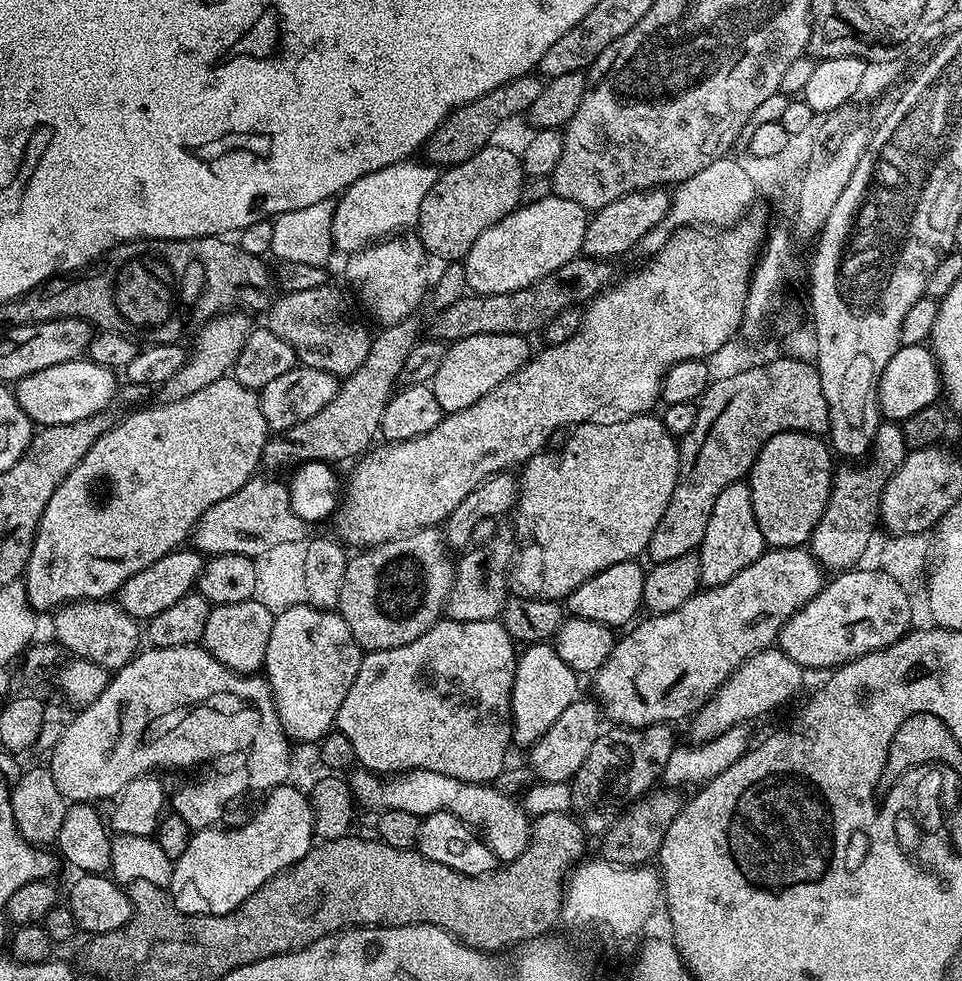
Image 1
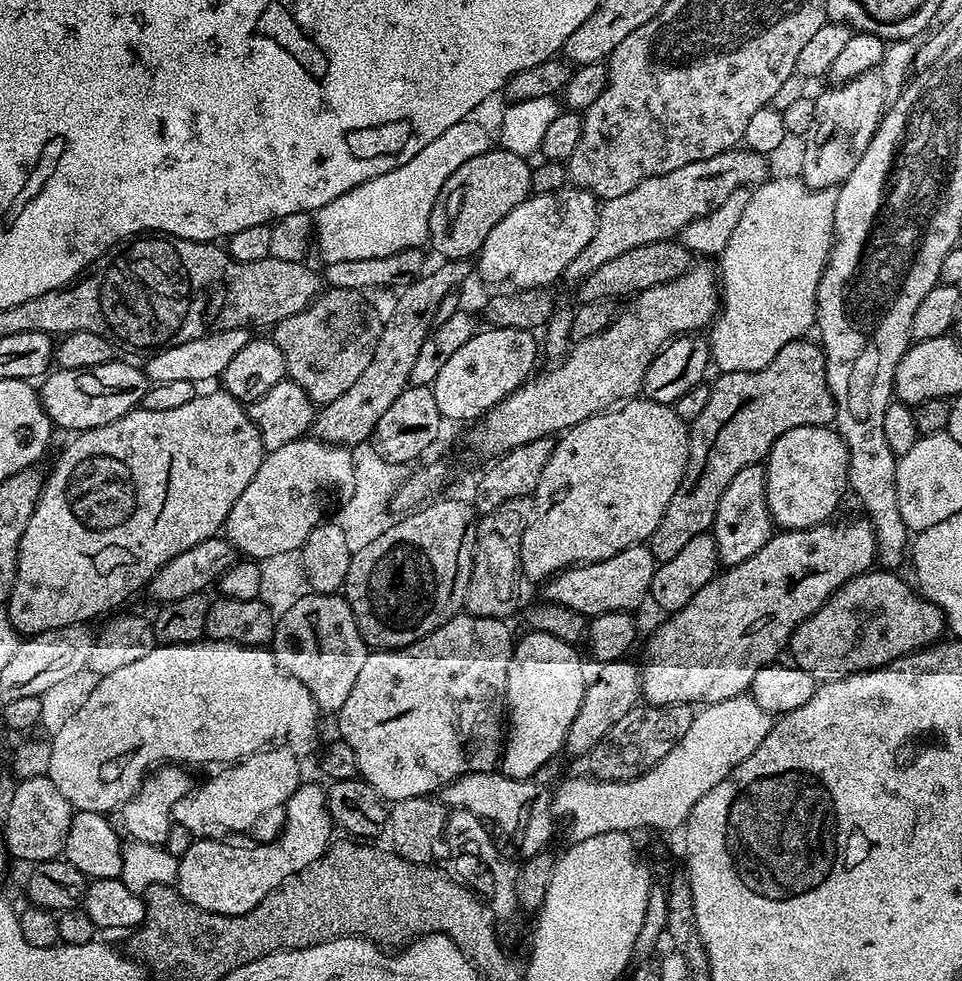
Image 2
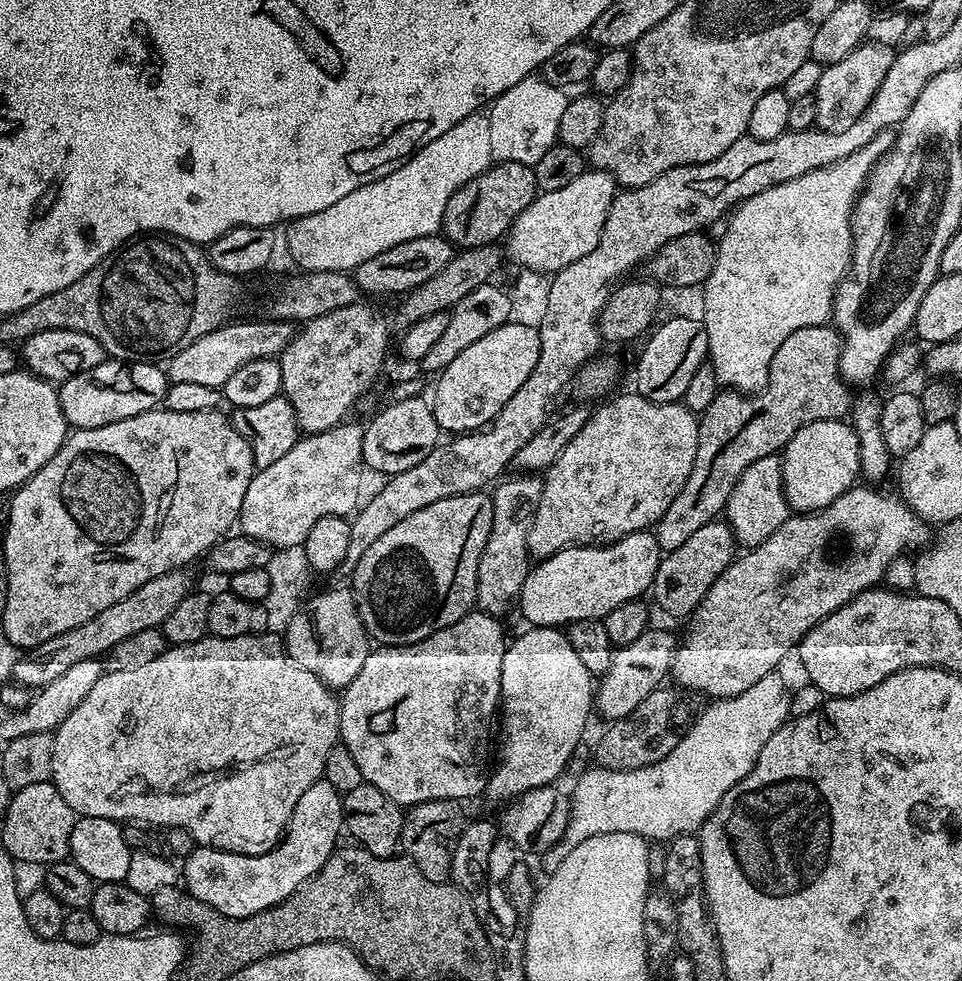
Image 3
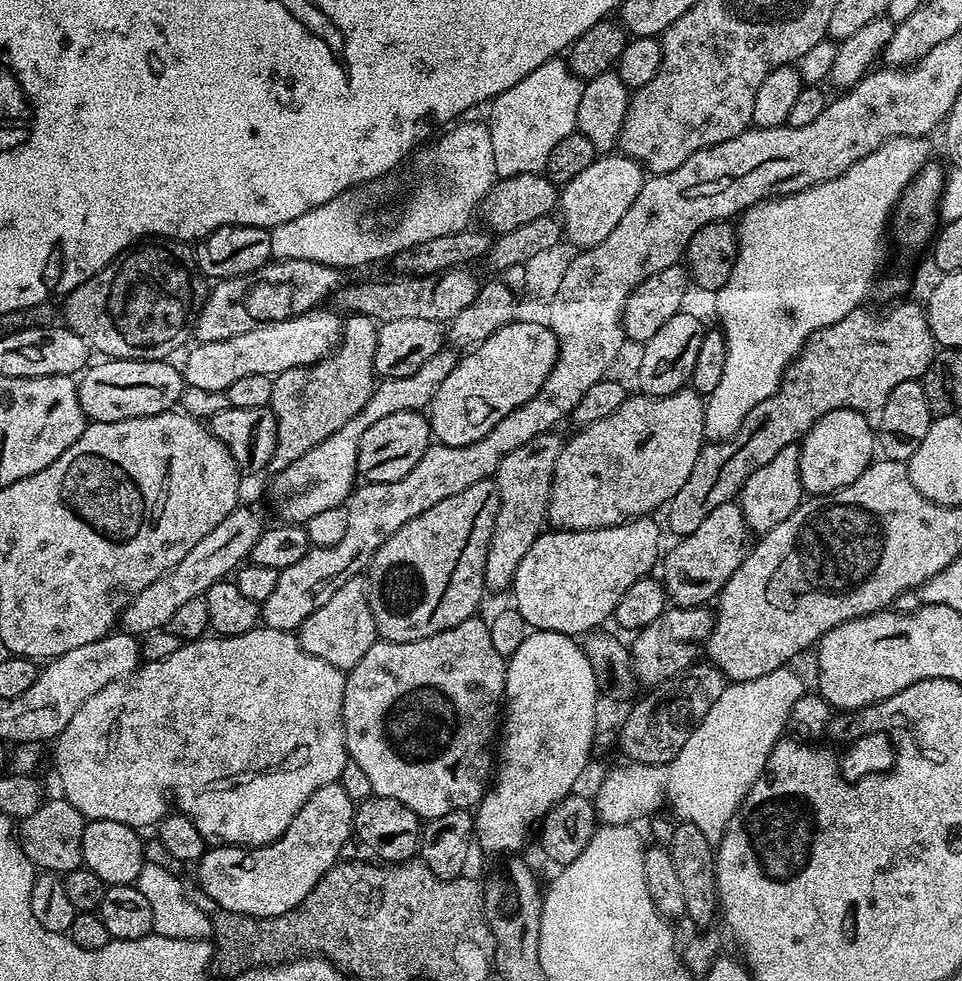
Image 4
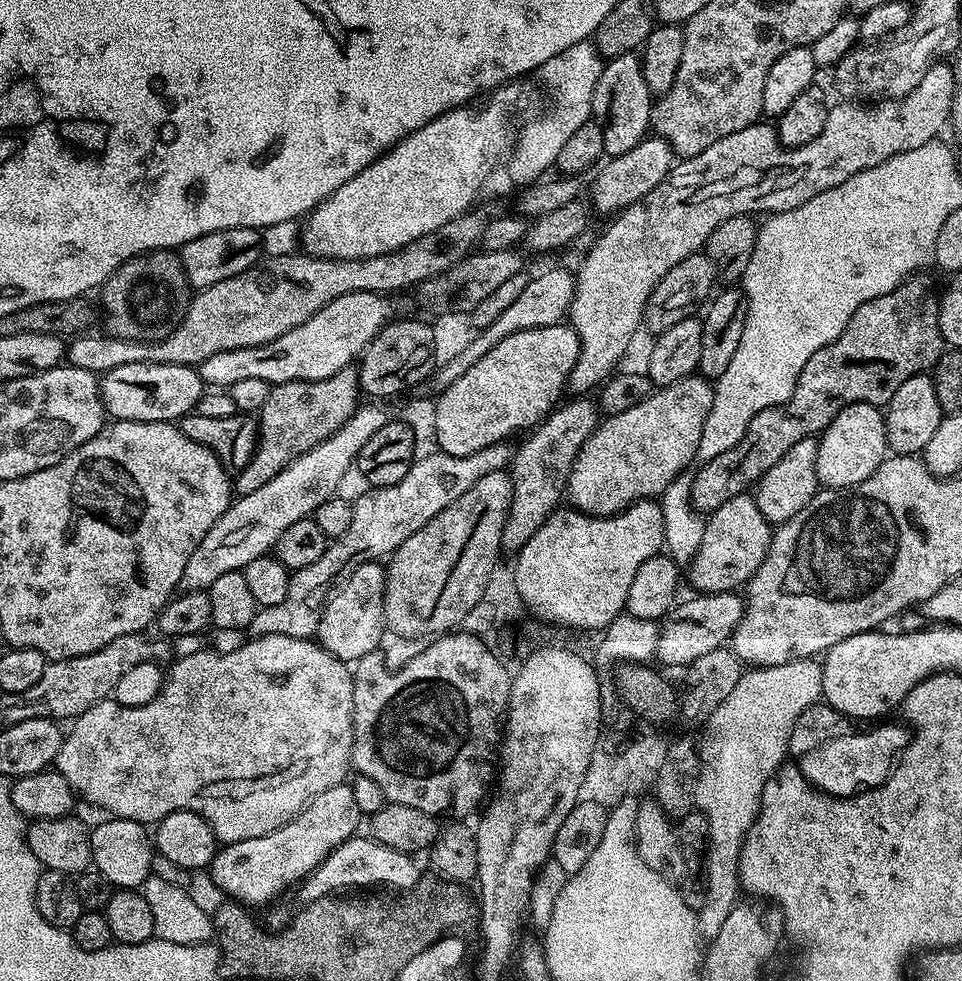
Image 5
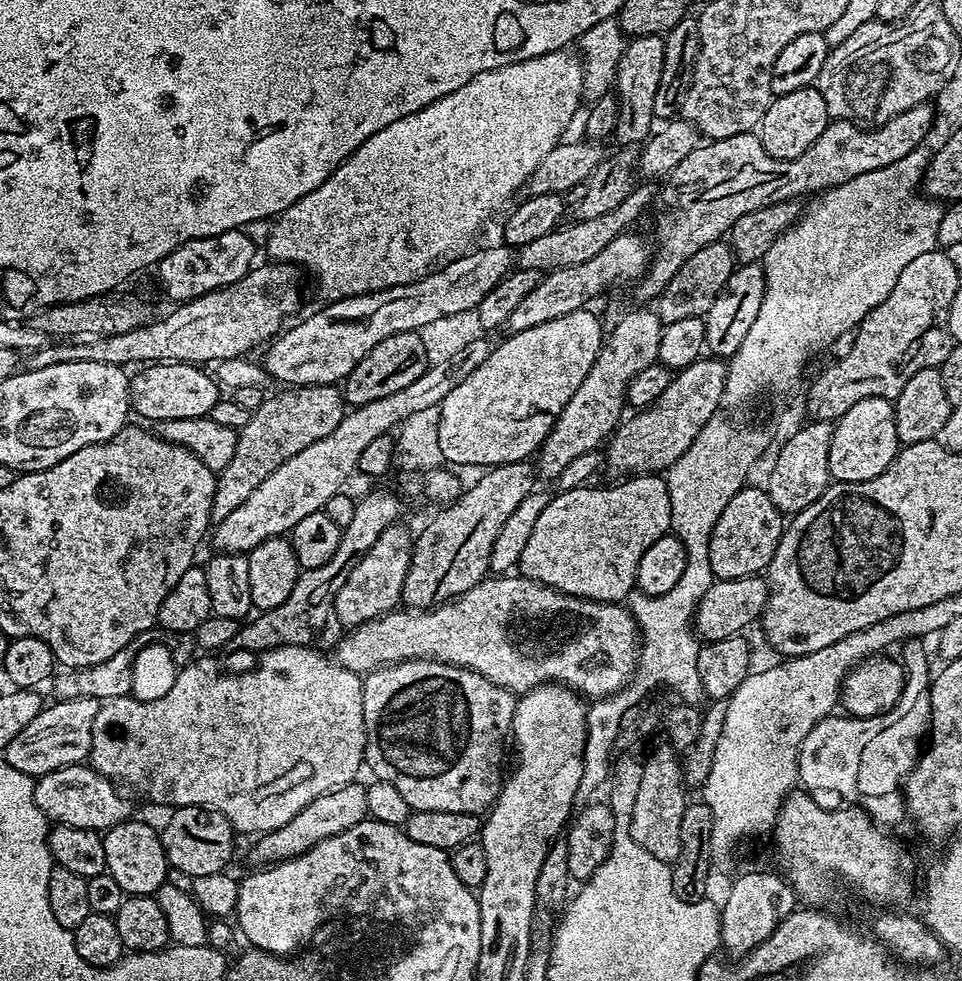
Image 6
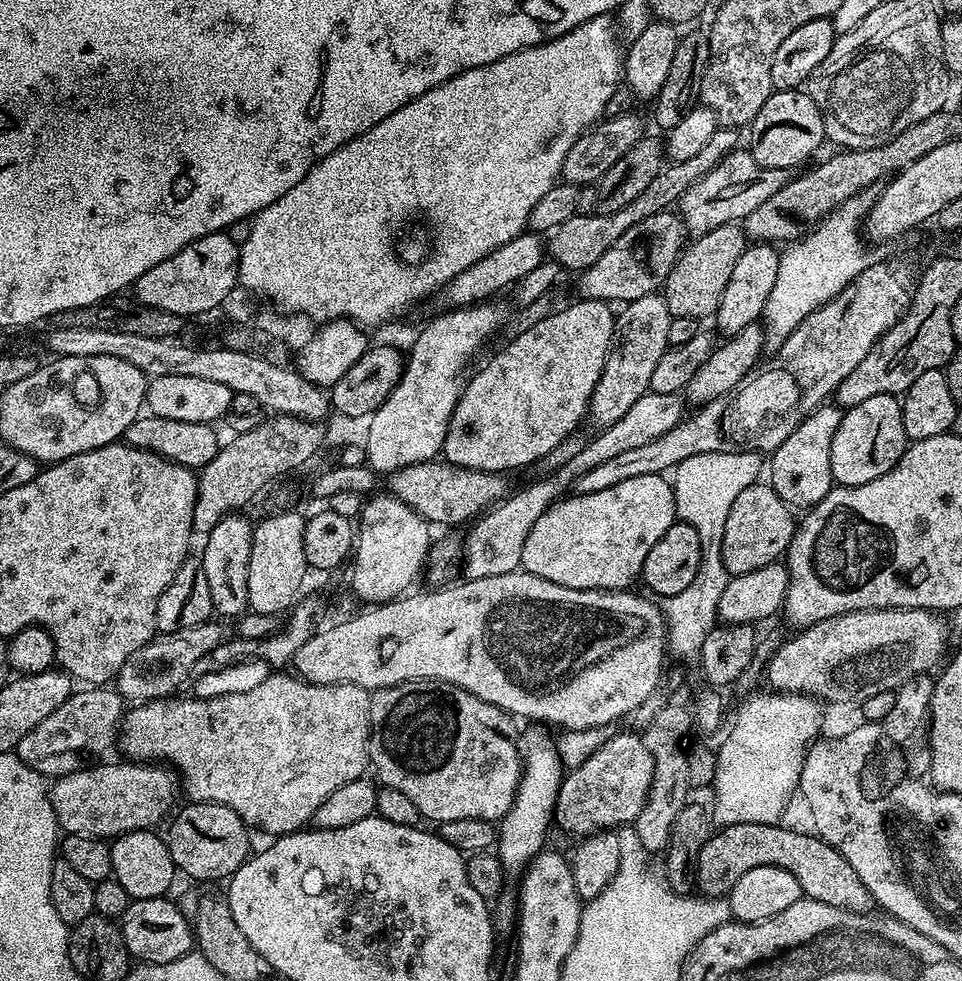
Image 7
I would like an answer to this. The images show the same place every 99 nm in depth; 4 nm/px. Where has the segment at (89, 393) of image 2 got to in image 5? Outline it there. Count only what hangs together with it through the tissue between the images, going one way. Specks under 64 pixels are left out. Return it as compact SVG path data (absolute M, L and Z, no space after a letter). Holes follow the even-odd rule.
M130 362L130 366L118 366L110 370L109 372L103 373L102 379L100 380L100 397L104 400L105 413L112 420L137 420L138 422L176 422L181 418L189 415L197 407L200 399L203 398L206 393L206 385L204 380L200 377L199 371L195 367L187 364L143 364L142 362Z

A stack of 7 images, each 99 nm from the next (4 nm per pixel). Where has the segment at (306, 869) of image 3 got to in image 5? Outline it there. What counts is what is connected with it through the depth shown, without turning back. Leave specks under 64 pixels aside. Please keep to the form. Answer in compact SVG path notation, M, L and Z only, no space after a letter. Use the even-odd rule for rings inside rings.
M351 783L336 784L309 800L295 818L273 833L224 844L212 859L212 880L233 901L245 906L268 904L287 888L295 889L342 842L357 835L360 820Z

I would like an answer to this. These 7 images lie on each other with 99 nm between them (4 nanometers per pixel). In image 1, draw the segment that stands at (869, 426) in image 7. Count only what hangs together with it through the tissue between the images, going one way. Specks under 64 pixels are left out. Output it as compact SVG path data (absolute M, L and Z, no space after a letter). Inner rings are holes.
M783 432L774 434L758 454L746 483L754 502L754 518L758 518L758 530L762 530L765 545L772 548L799 548L807 545L812 538L814 526L826 510L830 498L832 477L834 475L834 453L819 435L810 432Z

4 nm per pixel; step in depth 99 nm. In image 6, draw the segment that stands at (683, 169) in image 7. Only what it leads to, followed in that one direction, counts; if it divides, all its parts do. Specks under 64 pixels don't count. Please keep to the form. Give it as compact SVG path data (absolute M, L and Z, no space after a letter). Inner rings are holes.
M640 183L633 187L630 194L626 194L626 199L615 210L601 214L598 218L576 220L571 222L572 224L565 223L563 226L554 229L550 234L542 234L542 238L538 238L534 242L526 242L526 246L522 246L518 250L519 267L526 270L538 270L542 274L547 274L555 268L579 266L581 262L594 258L594 254L602 254L602 250L606 250L606 246L610 246L610 242L614 242L614 238L618 238L622 232L629 231L633 227L632 223L647 208L649 211L654 200L654 191L652 192L651 186L648 185L651 183Z

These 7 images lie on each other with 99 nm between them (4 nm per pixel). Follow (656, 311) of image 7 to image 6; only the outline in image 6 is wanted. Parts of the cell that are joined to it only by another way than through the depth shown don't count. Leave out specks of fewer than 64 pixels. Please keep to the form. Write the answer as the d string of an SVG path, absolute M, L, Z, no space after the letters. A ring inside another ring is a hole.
M636 308L633 312L626 313L613 328L607 329L604 343L600 345L598 358L594 358L594 366L590 366L590 374L586 374L586 378L582 378L582 386L578 386L578 390L574 390L574 398L570 398L570 402L566 402L566 410L562 410L562 414L558 414L550 434L541 442L539 452L535 453L534 464L539 475L541 472L542 475L549 476L549 478L559 476L563 468L570 466L570 462L574 462L574 458L587 452L597 451L616 431L617 424L621 423L626 412L628 383L642 370L646 370L646 366L659 361L658 346L662 342L663 333L659 316L655 311L648 309L647 312L644 308Z

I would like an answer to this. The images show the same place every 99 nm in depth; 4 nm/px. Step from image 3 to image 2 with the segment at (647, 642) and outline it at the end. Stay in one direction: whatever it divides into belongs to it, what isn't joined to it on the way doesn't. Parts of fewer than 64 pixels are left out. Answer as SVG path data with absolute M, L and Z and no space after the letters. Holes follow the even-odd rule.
M625 658L609 664L600 664L598 668L600 673L597 674L596 680L587 681L582 706L564 739L564 748L570 755L587 757L592 748L598 746L606 730L610 730L610 726L614 726L618 718L623 718L629 710L637 707L641 699L640 668L632 665L630 661L631 659Z

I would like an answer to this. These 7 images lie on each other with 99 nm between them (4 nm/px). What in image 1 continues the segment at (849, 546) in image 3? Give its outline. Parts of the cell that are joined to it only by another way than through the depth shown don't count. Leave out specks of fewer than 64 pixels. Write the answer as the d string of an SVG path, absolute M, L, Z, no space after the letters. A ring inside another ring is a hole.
M807 547L772 548L771 550L765 550L754 562L750 562L750 566L746 566L746 570L742 570L742 574L734 574L734 578L730 578L730 582L726 582L722 586L698 590L686 602L682 602L682 606L678 606L678 610L652 614L647 617L649 620L642 621L643 619L641 619L639 622L633 623L623 633L625 636L621 635L617 639L616 644L610 650L610 658L606 658L606 662L594 674L594 680L596 680L594 696L602 709L603 715L607 719L609 716L612 722L625 728L648 728L651 724L668 724L673 722L672 720L682 719L683 716L685 718L691 717L699 712L703 704L727 682L730 674L734 670L738 670L738 666L742 666L742 662L749 660L754 653L759 652L762 648L773 647L777 643L780 628L784 623L806 602L810 602L810 598L817 596L824 589L825 583L825 569L820 567L819 560L812 555Z

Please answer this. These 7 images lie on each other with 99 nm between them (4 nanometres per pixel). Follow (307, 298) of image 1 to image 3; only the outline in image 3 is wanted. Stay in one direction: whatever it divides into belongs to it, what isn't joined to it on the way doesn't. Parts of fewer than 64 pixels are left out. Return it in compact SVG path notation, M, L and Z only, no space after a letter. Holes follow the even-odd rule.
M364 303L342 306L322 314L322 318L303 321L304 329L293 335L278 357L282 370L280 391L294 406L301 433L325 432L345 423L344 415L380 374L388 352L388 324Z

